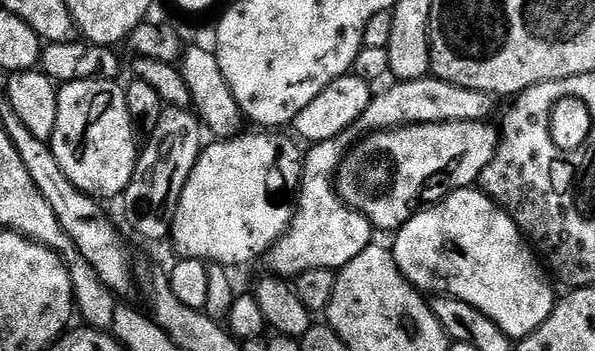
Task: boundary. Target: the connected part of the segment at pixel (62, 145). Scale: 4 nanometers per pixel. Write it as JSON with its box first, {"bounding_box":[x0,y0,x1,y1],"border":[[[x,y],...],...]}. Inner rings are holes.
{"bounding_box":[49,80,140,199],"border":[[[117,80],[103,81],[67,81],[58,90],[58,107],[56,109],[56,131],[49,142],[56,155],[56,163],[64,170],[64,175],[95,199],[102,197],[121,198],[126,192],[128,183],[132,179],[134,169],[138,165],[140,145],[134,142],[136,126],[130,118],[126,90]]]}

